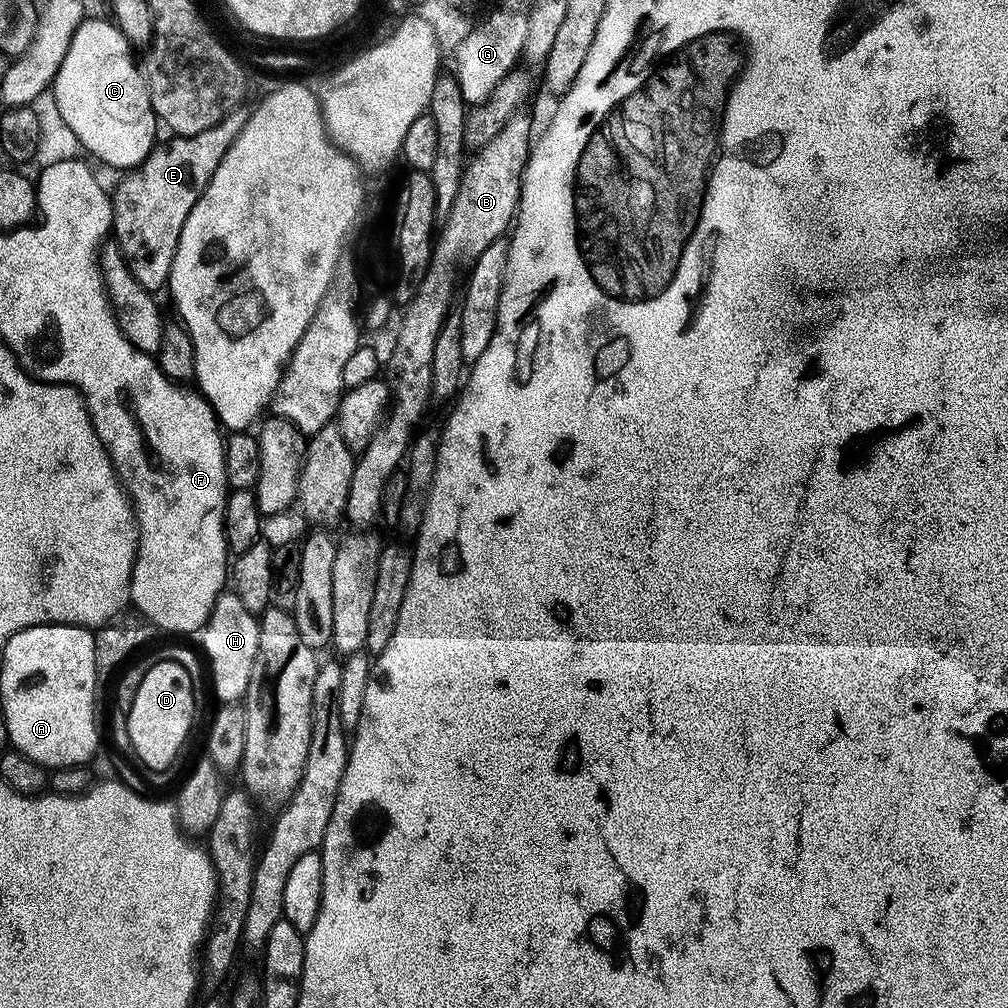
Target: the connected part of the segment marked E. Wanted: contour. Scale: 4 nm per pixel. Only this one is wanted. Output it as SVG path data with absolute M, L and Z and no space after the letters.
M237 106L227 112L210 130L202 130L202 134L193 136L172 136L168 141L157 143L152 153L138 165L137 168L125 171L116 189L111 189L110 199L112 201L112 232L115 243L120 245L120 253L125 262L130 266L134 278L138 278L140 285L153 294L159 293L167 285L170 266L174 262L176 247L182 234L182 226L194 210L194 202L200 197L204 187L210 182L214 170L222 162L226 150L238 138L238 134L246 126L250 112L244 106Z

